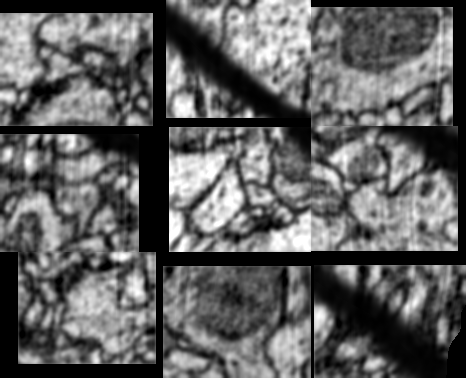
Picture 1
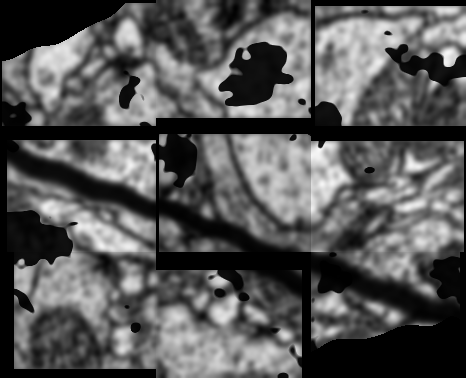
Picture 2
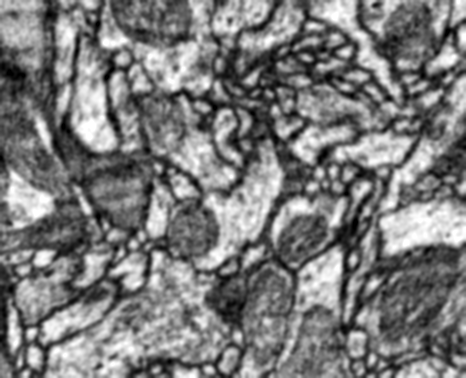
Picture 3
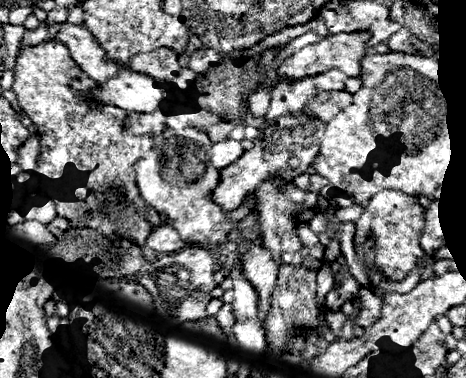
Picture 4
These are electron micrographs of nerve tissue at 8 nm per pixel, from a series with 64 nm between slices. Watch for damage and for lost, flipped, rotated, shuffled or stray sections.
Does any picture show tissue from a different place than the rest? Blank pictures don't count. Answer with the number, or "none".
2

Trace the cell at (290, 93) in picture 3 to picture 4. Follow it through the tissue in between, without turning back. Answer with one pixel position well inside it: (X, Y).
(312, 258)

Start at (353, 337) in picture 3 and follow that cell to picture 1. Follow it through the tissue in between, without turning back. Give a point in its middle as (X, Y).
(261, 195)

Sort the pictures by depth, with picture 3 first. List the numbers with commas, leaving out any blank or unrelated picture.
3, 4, 1

